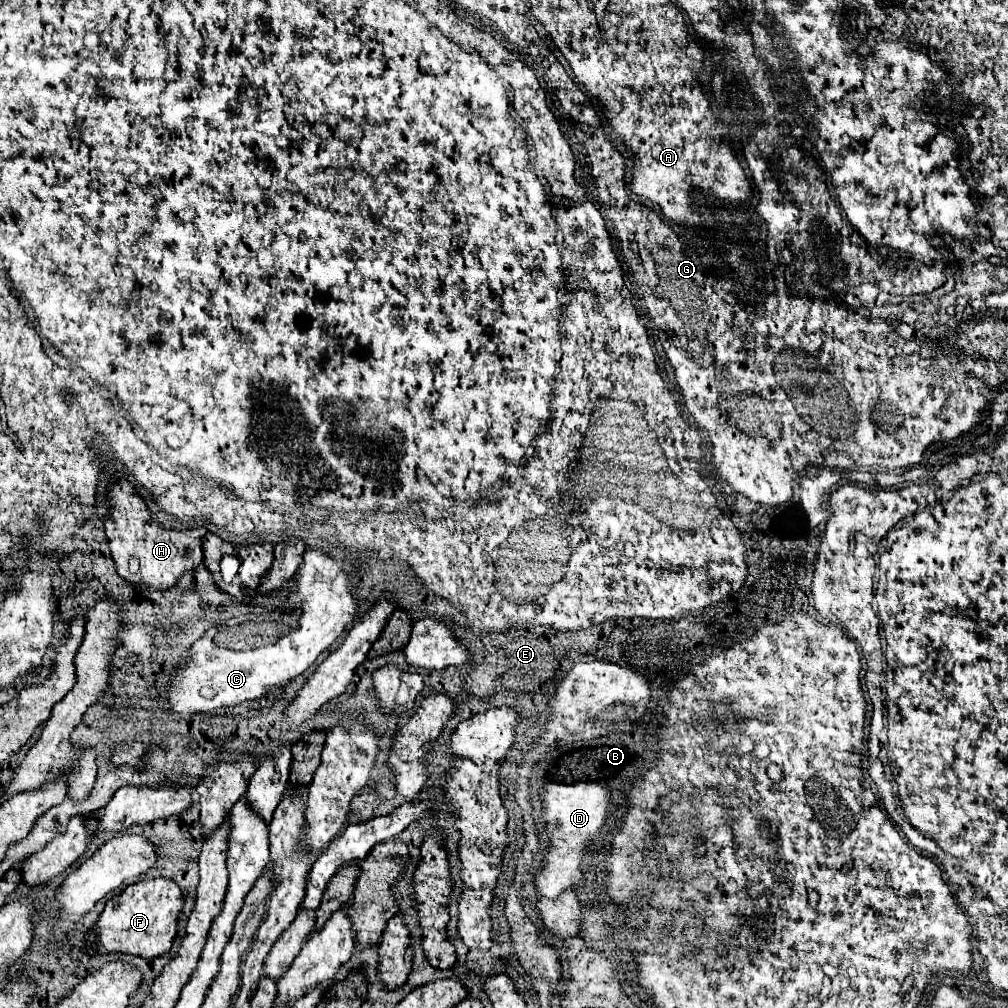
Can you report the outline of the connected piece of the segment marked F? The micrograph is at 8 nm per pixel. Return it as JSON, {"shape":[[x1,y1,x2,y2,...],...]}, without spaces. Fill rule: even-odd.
{"shape":[[149,879,129,885,123,893,111,897,99,915,97,923,85,935,85,947,91,955,105,953,129,953,145,959,167,953,175,939,177,917,183,907,181,891,177,883,167,879]]}

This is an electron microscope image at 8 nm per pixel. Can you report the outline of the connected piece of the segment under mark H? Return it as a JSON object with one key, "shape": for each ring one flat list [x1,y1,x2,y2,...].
{"shape":[[117,479,109,491,111,511,105,517,105,531,109,537,111,557,119,577,129,581,139,589,157,589,165,591,177,585,179,577,187,571,195,571,203,563,201,541,207,533,201,529,163,529,153,519,145,501,135,493,135,487,127,479]]}

